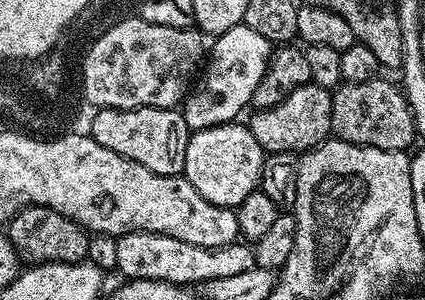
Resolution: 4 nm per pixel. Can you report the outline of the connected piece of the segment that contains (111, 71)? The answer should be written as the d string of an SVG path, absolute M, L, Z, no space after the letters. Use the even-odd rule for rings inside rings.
M127 16L122 21L116 23L103 34L100 35L87 50L85 57L81 62L81 97L91 105L91 108L98 108L101 110L136 110L142 106L152 106L153 108L161 108L162 110L169 110L178 107L180 103L186 99L189 91L192 89L193 81L191 77L200 69L201 63L205 58L205 41L204 35L198 29L192 28L186 30L185 28L165 28L161 24L149 24L144 18L138 16Z

